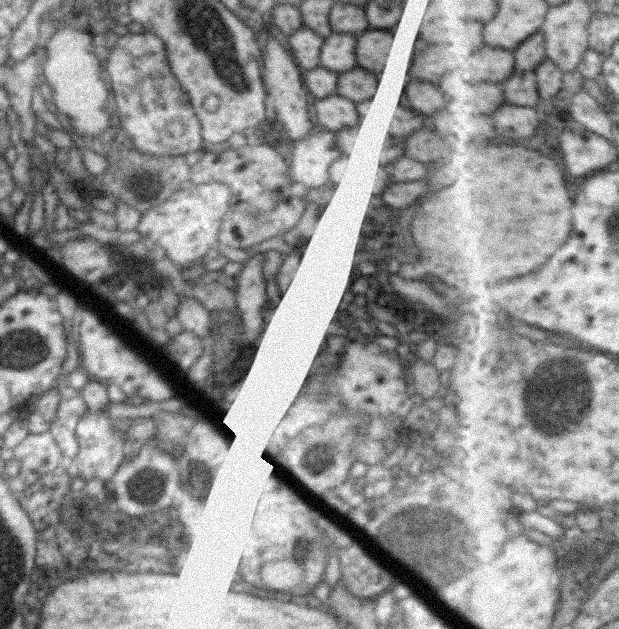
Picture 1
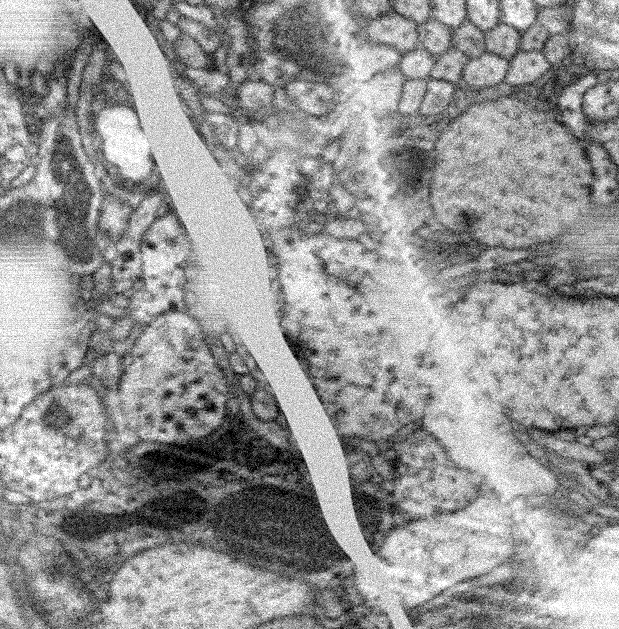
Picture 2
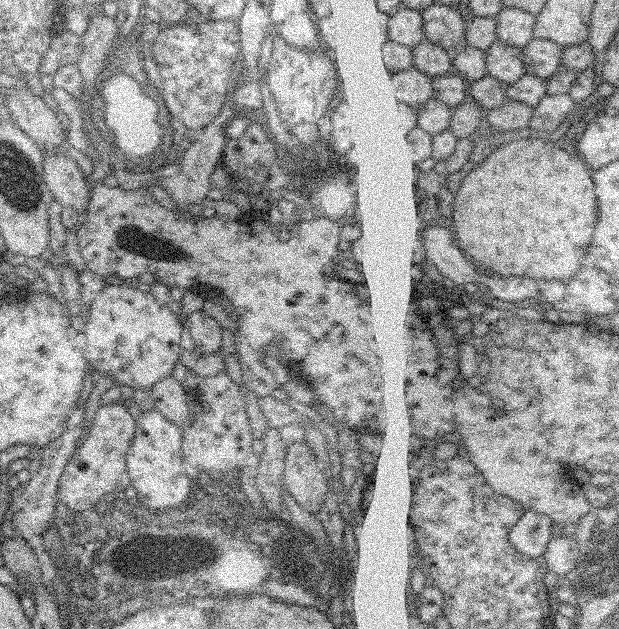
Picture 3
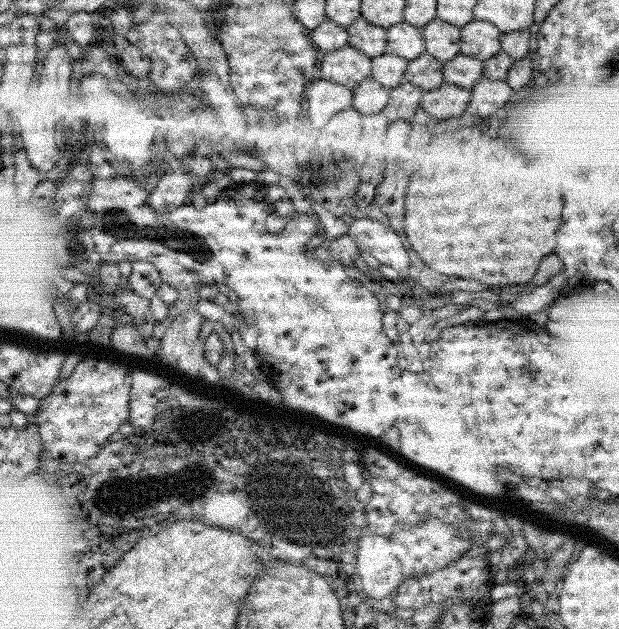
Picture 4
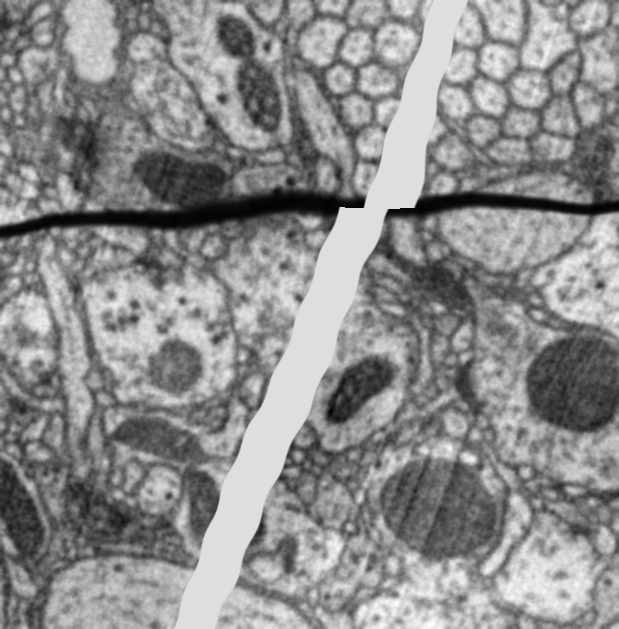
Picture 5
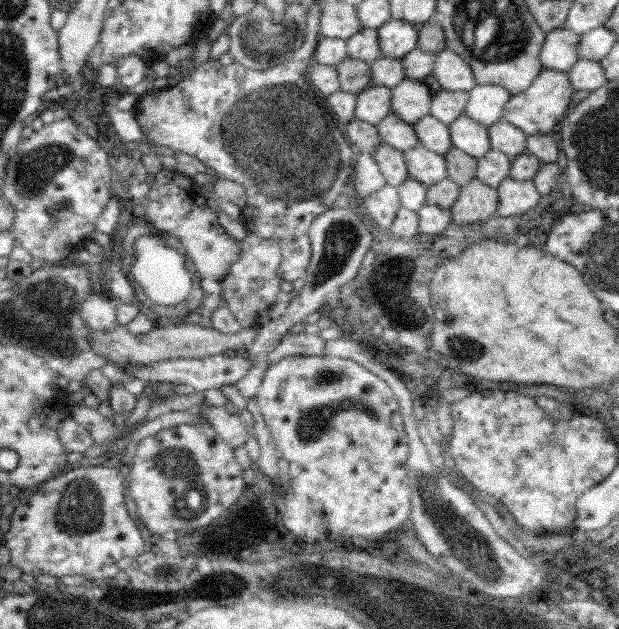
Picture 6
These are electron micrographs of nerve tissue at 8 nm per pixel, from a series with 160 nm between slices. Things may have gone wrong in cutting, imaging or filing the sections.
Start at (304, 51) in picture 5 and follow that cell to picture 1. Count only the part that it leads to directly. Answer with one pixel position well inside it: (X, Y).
(306, 45)

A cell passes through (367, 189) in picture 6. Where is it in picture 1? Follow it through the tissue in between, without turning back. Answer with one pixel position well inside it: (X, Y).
(312, 157)

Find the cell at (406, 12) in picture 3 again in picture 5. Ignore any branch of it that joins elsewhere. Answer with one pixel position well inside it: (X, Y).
(356, 48)

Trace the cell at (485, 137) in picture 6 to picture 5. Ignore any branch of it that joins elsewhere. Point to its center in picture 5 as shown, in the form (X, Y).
(489, 97)

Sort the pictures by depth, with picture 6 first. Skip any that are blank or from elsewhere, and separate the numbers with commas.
6, 2, 4, 3, 1, 5

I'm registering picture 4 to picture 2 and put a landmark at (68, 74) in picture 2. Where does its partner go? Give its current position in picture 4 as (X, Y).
(60, 75)

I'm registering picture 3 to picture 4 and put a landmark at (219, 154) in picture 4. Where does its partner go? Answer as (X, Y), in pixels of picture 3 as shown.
(233, 174)

